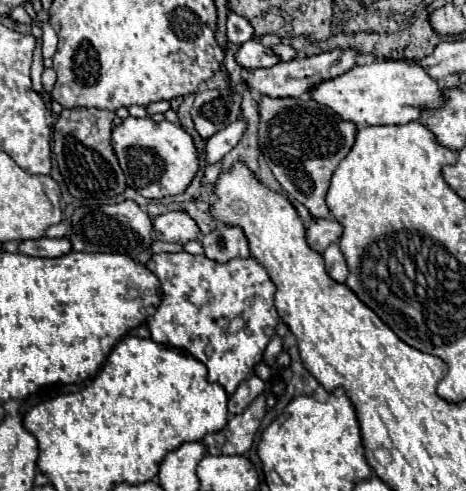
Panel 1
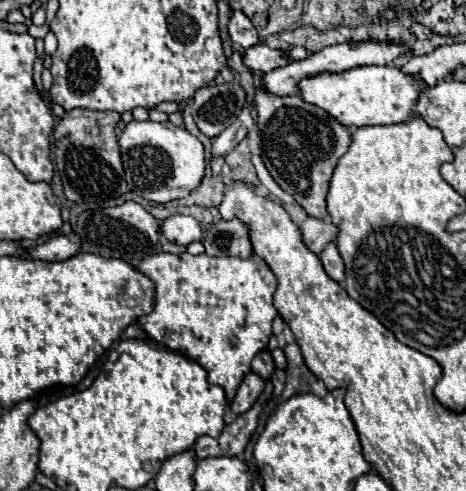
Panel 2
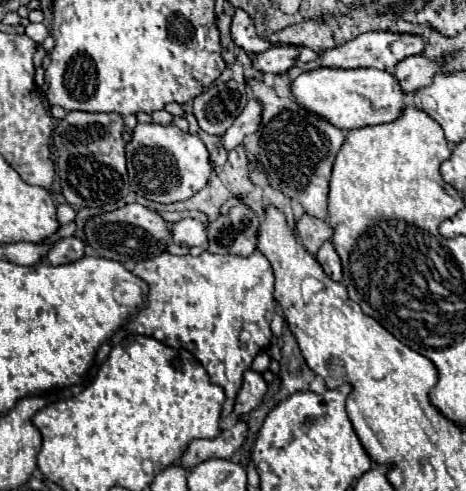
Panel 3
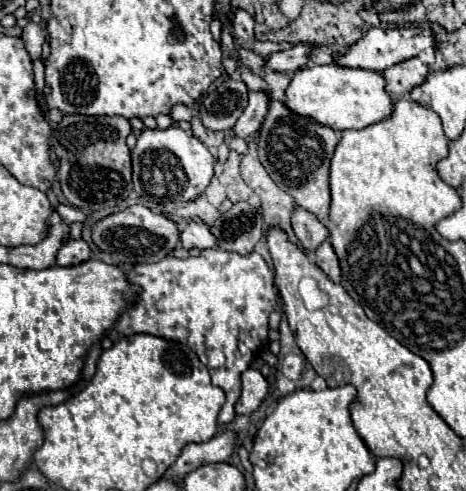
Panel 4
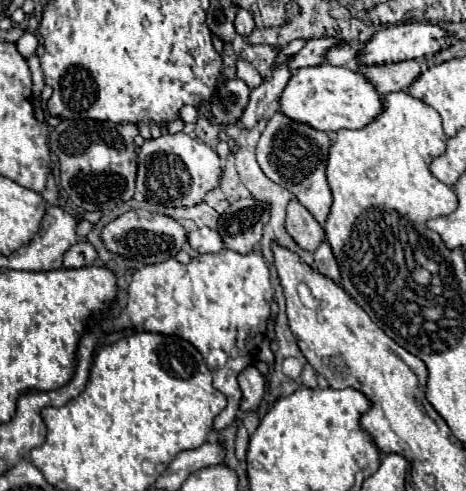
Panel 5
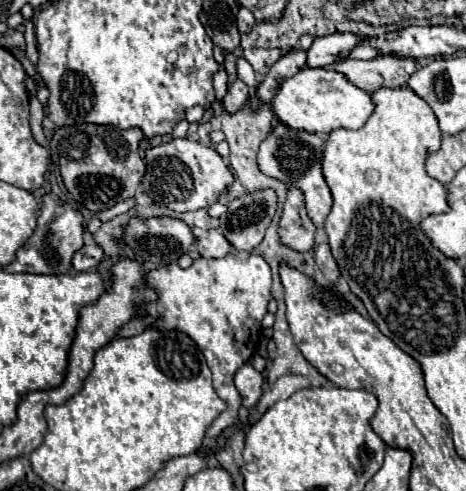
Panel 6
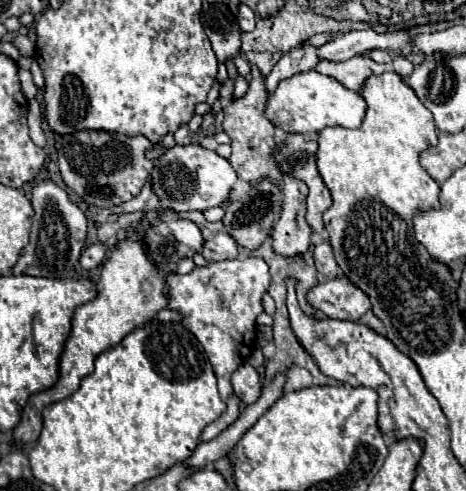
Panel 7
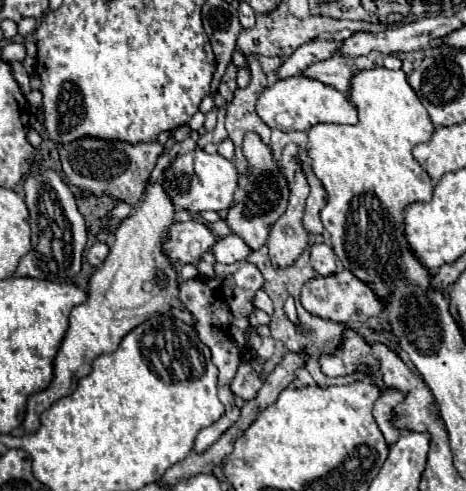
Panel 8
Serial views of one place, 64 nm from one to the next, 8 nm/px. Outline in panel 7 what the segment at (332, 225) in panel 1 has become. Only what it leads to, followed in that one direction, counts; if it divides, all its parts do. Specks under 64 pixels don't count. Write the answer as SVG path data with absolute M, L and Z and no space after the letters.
M284 174L284 208L278 222L272 228L272 250L278 256L292 258L300 256L310 246L310 234L304 214L306 214L306 196L308 186L294 178L292 174Z

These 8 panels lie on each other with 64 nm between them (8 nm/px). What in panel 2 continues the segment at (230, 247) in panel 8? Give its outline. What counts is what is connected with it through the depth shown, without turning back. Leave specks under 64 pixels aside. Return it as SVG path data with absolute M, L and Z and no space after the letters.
M176 214L162 222L162 236L174 244L188 246L192 242L200 242L204 236L204 230L202 230L200 222L194 220L192 216Z

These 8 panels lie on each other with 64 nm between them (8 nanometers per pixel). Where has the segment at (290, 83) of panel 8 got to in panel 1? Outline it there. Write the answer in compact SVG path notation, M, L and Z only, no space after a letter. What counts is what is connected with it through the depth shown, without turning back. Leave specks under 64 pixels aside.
M382 60L382 62L372 62L372 64L362 64L356 66L342 76L322 80L314 88L310 88L310 98L322 106L332 108L342 120L354 122L356 126L372 126L372 124L408 124L412 120L420 118L422 108L438 108L442 104L442 90L440 84L428 78L424 68L420 68L416 62L408 60Z

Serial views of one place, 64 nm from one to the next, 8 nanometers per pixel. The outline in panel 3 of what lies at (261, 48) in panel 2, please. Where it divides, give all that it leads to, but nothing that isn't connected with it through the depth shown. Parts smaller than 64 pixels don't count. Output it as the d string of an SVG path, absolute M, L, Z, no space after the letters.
M274 46L268 52L256 54L254 64L262 72L274 72L274 74L284 74L290 68L298 64L298 48L296 46Z

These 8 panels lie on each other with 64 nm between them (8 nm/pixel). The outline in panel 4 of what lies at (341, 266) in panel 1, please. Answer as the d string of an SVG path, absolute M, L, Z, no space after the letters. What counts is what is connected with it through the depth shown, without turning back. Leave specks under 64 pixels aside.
M330 242L320 244L320 248L314 252L314 262L318 268L322 268L326 272L326 276L332 282L340 282L340 266L338 266L338 258L334 254L334 248L330 246Z

